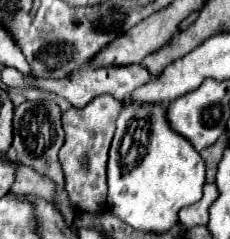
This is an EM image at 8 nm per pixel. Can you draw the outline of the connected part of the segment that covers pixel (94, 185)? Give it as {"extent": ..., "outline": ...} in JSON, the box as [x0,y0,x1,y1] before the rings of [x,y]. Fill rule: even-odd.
{"extent":[60,94,120,214],"outline":[[[104,94],[94,98],[84,110],[70,108],[62,114],[62,124],[66,132],[66,142],[60,150],[60,164],[66,178],[66,190],[76,210],[88,214],[100,214],[106,210],[107,161],[110,140],[114,136],[116,114],[120,112],[120,102]]]}

